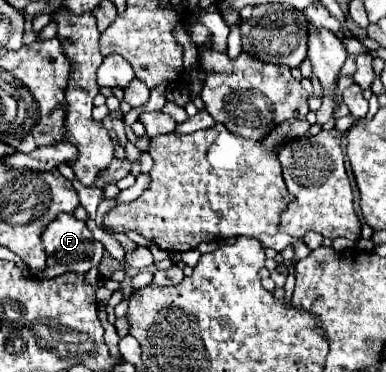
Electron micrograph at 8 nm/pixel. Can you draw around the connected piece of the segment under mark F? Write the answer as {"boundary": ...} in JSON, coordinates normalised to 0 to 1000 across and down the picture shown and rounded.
{"boundary":[[[158,575],[127,613],[111,624],[111,656],[122,677],[122,726],[117,742],[158,742],[168,731],[205,731],[220,737],[262,704],[267,656],[251,651],[215,591],[199,591],[189,575]]]}

